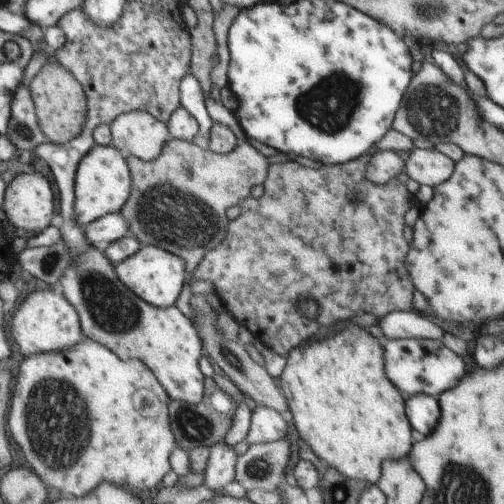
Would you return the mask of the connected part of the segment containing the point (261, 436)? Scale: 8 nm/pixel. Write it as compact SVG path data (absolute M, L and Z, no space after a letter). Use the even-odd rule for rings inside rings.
M256 407L251 414L251 424L246 436L249 444L272 442L286 436L286 422L278 411Z

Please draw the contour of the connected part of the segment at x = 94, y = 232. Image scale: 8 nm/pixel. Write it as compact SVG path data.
M108 213L82 229L85 239L97 249L104 250L111 242L130 237L127 221L120 213Z

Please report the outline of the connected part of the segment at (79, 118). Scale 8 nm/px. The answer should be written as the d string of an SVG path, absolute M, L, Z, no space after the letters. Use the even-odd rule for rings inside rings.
M54 59L46 62L29 84L40 130L51 143L67 143L76 138L85 125L87 100L82 85L67 68Z

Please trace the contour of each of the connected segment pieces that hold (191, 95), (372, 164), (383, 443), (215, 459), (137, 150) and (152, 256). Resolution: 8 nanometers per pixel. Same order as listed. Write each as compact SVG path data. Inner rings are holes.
M193 74L186 75L179 84L180 105L197 120L200 136L209 142L212 120L206 111L204 100L205 96L199 80Z
M380 151L374 155L365 170L365 178L383 185L405 172L405 155L396 151Z
M348 325L344 330L335 332L333 335L322 337L322 340L308 341L294 347L286 356L287 363L279 378L279 388L284 393L289 404L289 410L293 414L294 426L296 426L299 436L302 438L302 443L310 447L316 456L325 460L330 467L341 472L345 477L358 479L361 481L376 484L381 475L381 466L384 461L392 459L393 461L408 456L412 448L410 441L410 432L412 432L411 424L409 423L406 409L404 395L390 382L386 376L383 345L377 338L365 328L358 325Z
M224 439L210 447L209 462L204 470L205 485L220 490L235 480L235 464L237 455L233 447Z
M130 111L116 117L109 125L112 146L116 147L125 159L131 156L143 161L154 160L162 150L162 147L173 138L169 135L167 123L156 120L146 111Z
M154 245L140 247L137 253L125 258L114 267L115 274L125 287L148 304L161 309L175 304L186 282L185 260Z

